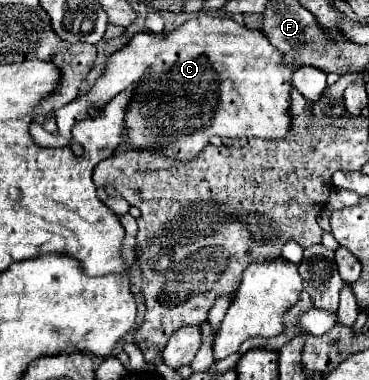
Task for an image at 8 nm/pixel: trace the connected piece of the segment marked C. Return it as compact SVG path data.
M198 16L188 20L172 34L158 38L154 34L142 32L134 34L132 40L118 52L108 58L104 76L94 84L94 88L62 106L54 112L58 134L70 134L78 120L84 120L90 114L90 108L104 108L118 92L138 84L134 100L126 112L126 130L128 142L132 148L160 150L168 158L190 160L194 158L210 140L210 136L228 136L228 138L268 138L276 140L286 136L290 130L290 90L292 90L292 72L300 68L298 62L284 62L284 56L278 48L260 30L248 30L242 24L236 24L230 18Z

